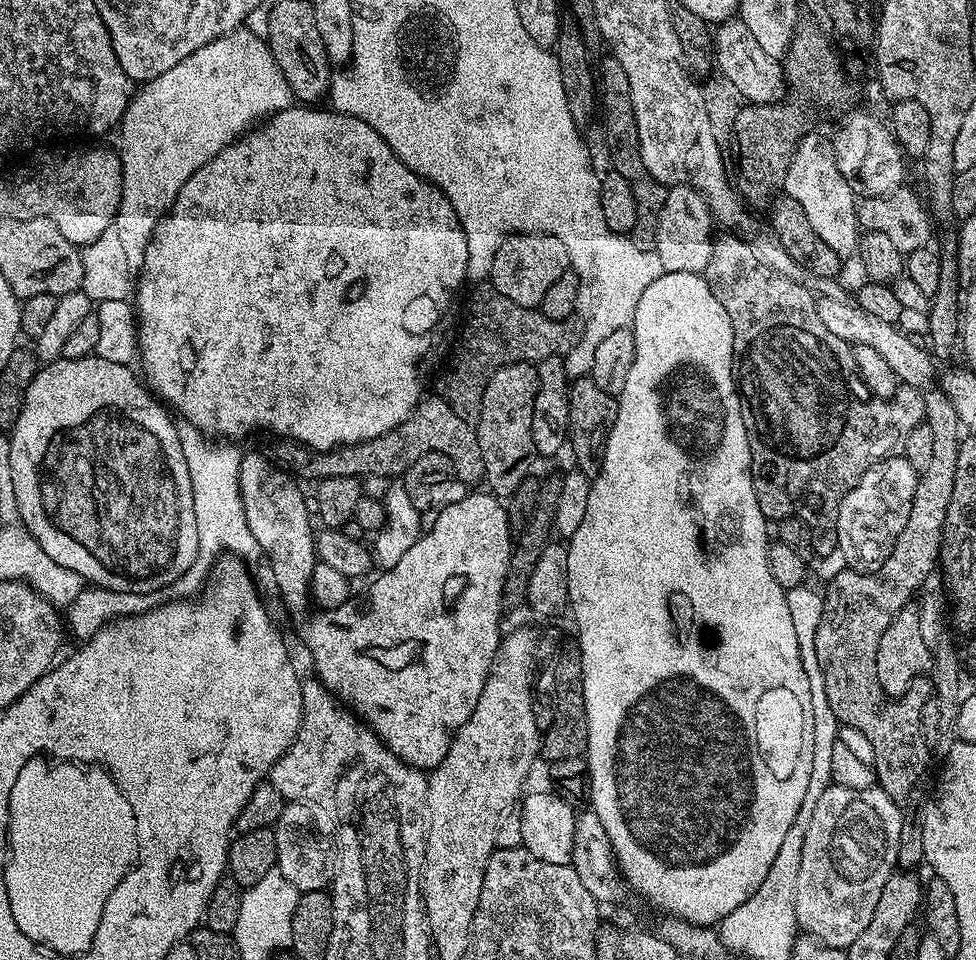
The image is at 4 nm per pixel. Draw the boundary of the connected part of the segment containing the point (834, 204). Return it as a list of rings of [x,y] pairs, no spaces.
[[[809,134],[801,140],[790,162],[783,191],[793,196],[806,210],[806,219],[814,226],[814,234],[830,246],[841,258],[855,253],[858,248],[858,197],[836,165],[836,153],[831,143],[820,136]]]

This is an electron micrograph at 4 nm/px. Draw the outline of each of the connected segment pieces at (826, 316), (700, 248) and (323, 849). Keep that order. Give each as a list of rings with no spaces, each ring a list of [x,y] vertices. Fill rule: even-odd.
[[[819,296],[816,299],[815,309],[818,312],[818,318],[825,323],[826,330],[829,330],[830,334],[835,334],[838,338],[842,338],[843,341],[853,345],[862,344],[876,350],[878,354],[882,355],[882,358],[885,359],[890,368],[894,370],[897,379],[902,380],[904,377],[908,378],[911,376],[914,379],[911,381],[918,386],[924,386],[935,381],[933,378],[936,374],[937,361],[932,356],[931,351],[927,347],[920,349],[918,358],[914,360],[910,342],[911,337],[900,332],[895,325],[874,318],[873,315],[866,313],[847,299],[838,300]]]
[[[673,184],[666,194],[666,206],[662,206],[662,218],[658,218],[658,238],[656,239],[656,253],[662,258],[665,272],[698,272],[704,273],[706,262],[710,262],[710,250],[714,239],[714,217],[704,196],[694,190],[690,184]]]
[[[285,803],[282,814],[276,819],[276,867],[286,882],[290,882],[302,894],[327,889],[336,874],[336,854],[331,843],[324,841],[316,829],[317,813],[307,804]]]

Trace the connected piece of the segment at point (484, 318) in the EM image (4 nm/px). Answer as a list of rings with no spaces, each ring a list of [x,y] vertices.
[[[488,282],[473,288],[476,289],[468,300],[468,317],[465,320],[463,317],[458,339],[447,357],[448,365],[447,360],[443,365],[444,385],[438,389],[438,395],[448,403],[450,410],[454,410],[454,414],[458,414],[458,418],[475,426],[480,417],[482,394],[498,369],[523,360],[539,362],[551,356],[563,357],[580,340],[584,322],[579,318],[546,318],[537,309],[510,302],[510,298],[498,294],[498,290]]]

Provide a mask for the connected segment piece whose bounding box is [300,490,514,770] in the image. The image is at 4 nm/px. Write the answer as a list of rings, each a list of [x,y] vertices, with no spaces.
[[[469,491],[466,498],[453,504],[445,504],[435,513],[436,521],[427,525],[426,531],[417,538],[406,554],[399,559],[393,568],[385,568],[380,577],[368,588],[365,596],[353,595],[342,606],[327,610],[316,610],[316,613],[300,628],[300,636],[312,655],[312,664],[316,667],[315,679],[319,680],[337,700],[343,702],[363,723],[367,724],[379,736],[392,753],[412,768],[431,770],[437,768],[446,758],[446,750],[450,750],[456,732],[474,714],[474,706],[478,706],[478,698],[496,660],[496,651],[500,648],[502,631],[500,632],[500,611],[506,608],[504,583],[507,567],[510,566],[511,552],[514,543],[514,529],[508,525],[508,509],[497,497],[487,491]]]

